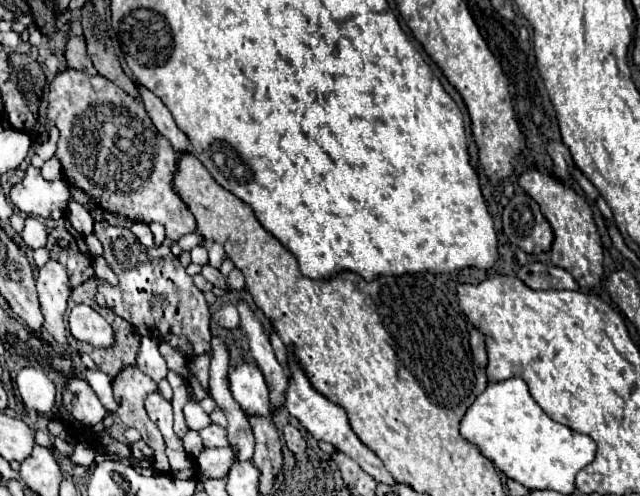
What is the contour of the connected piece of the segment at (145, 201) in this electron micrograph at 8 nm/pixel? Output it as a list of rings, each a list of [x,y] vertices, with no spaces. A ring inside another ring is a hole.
[[[65,70],[57,74],[57,78],[49,86],[47,118],[61,130],[55,156],[61,160],[67,180],[73,186],[85,190],[101,208],[145,224],[161,222],[167,230],[167,238],[173,242],[189,232],[195,232],[195,218],[173,188],[179,154],[175,154],[167,138],[163,138],[159,130],[155,130],[155,124],[151,122],[139,100],[131,98],[103,76],[89,76],[79,70]]]

